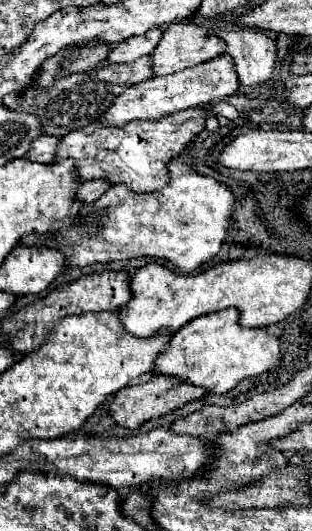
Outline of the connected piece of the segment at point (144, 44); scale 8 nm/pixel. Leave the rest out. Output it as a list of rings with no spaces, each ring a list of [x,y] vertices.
[[[151,29],[149,33],[141,35],[141,37],[129,37],[119,41],[115,47],[111,47],[111,53],[107,57],[107,63],[129,63],[135,61],[147,53],[151,53],[157,43],[163,37],[163,29]]]

